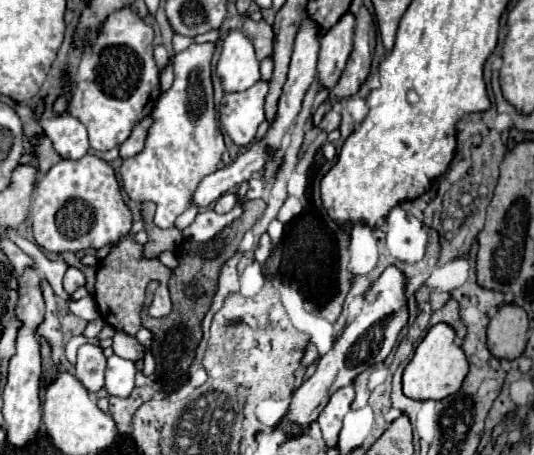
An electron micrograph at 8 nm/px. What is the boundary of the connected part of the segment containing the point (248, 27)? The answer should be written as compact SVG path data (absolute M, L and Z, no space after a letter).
M244 16L242 30L248 36L248 40L252 42L252 46L256 48L256 58L258 60L264 60L264 58L268 58L272 54L272 42L274 42L272 26L268 26L264 20L254 22L248 16Z

